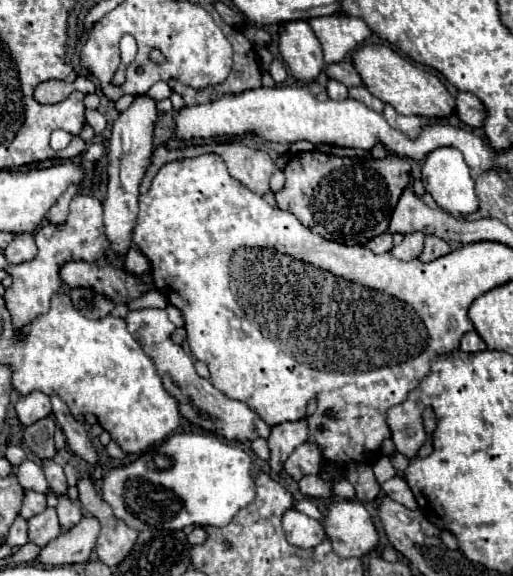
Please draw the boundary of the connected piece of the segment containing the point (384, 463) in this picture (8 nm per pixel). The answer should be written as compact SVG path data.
M382 455L374 465L372 465L372 469L374 469L374 475L376 475L376 481L382 485L384 481L388 481L388 479L392 479L394 475L396 475L396 469L392 467L392 463L390 463L390 459L386 457L386 455Z

